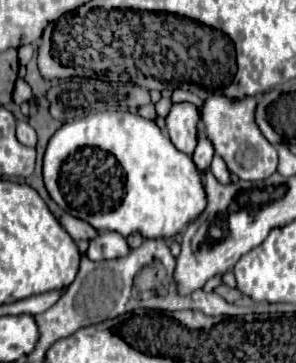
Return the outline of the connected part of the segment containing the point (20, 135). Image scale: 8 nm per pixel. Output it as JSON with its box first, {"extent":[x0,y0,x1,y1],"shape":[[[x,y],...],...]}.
{"extent":[17,120,37,146],"shape":[[[19,120],[17,122],[17,140],[21,144],[25,144],[25,146],[35,146],[35,140],[37,140],[35,130],[25,120]]]}

